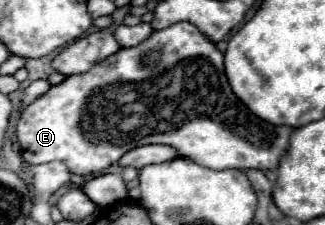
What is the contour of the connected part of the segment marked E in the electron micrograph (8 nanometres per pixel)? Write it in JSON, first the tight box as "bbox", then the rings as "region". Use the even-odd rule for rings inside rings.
{"bbox":[17,23,291,175],"region":[[[175,23],[167,29],[153,31],[149,39],[135,47],[119,49],[109,59],[93,65],[87,73],[69,75],[63,83],[53,85],[45,95],[27,105],[17,123],[19,145],[23,151],[31,153],[23,155],[27,163],[35,165],[59,159],[69,165],[71,173],[79,175],[103,171],[115,165],[127,151],[151,143],[171,145],[179,151],[181,157],[193,159],[195,163],[201,163],[209,169],[275,171],[289,149],[291,133],[291,127],[275,127],[255,117],[233,95],[223,69],[223,53],[191,23]],[[147,51],[161,51],[159,63],[151,69],[141,65],[141,55]]]}

